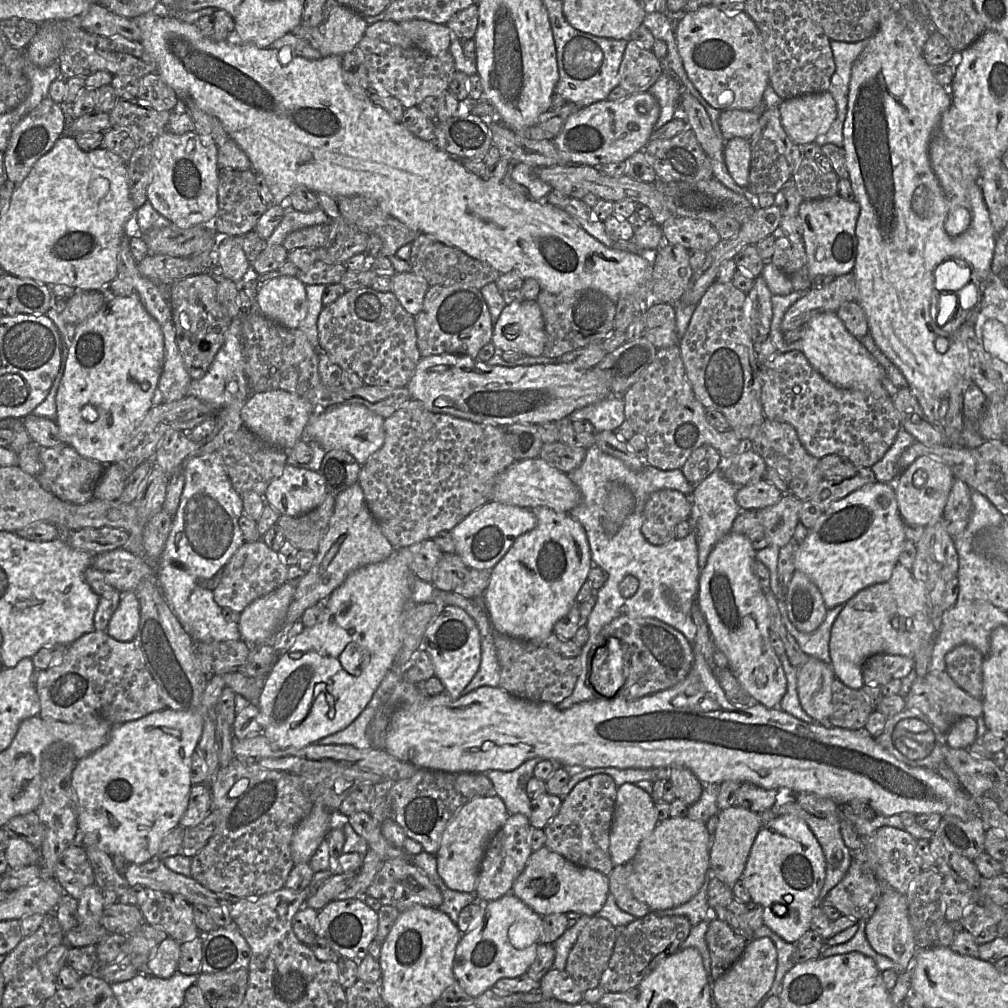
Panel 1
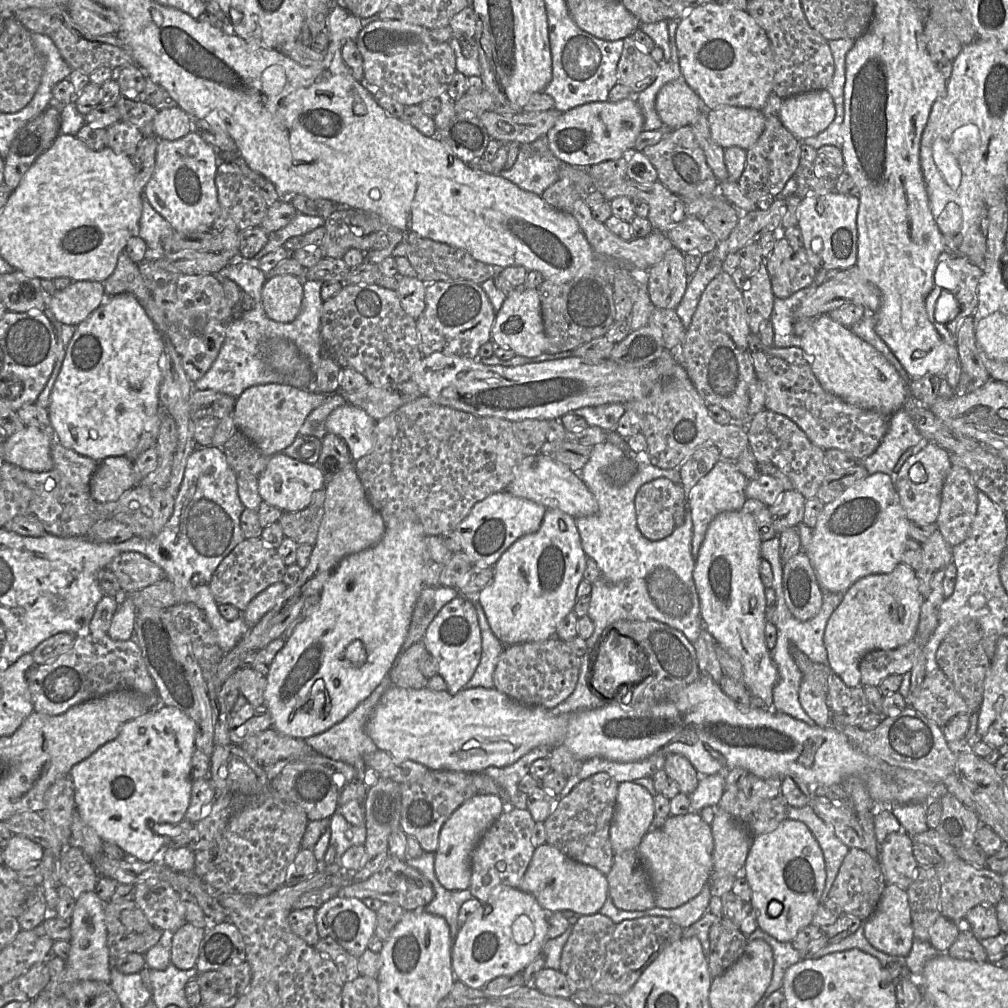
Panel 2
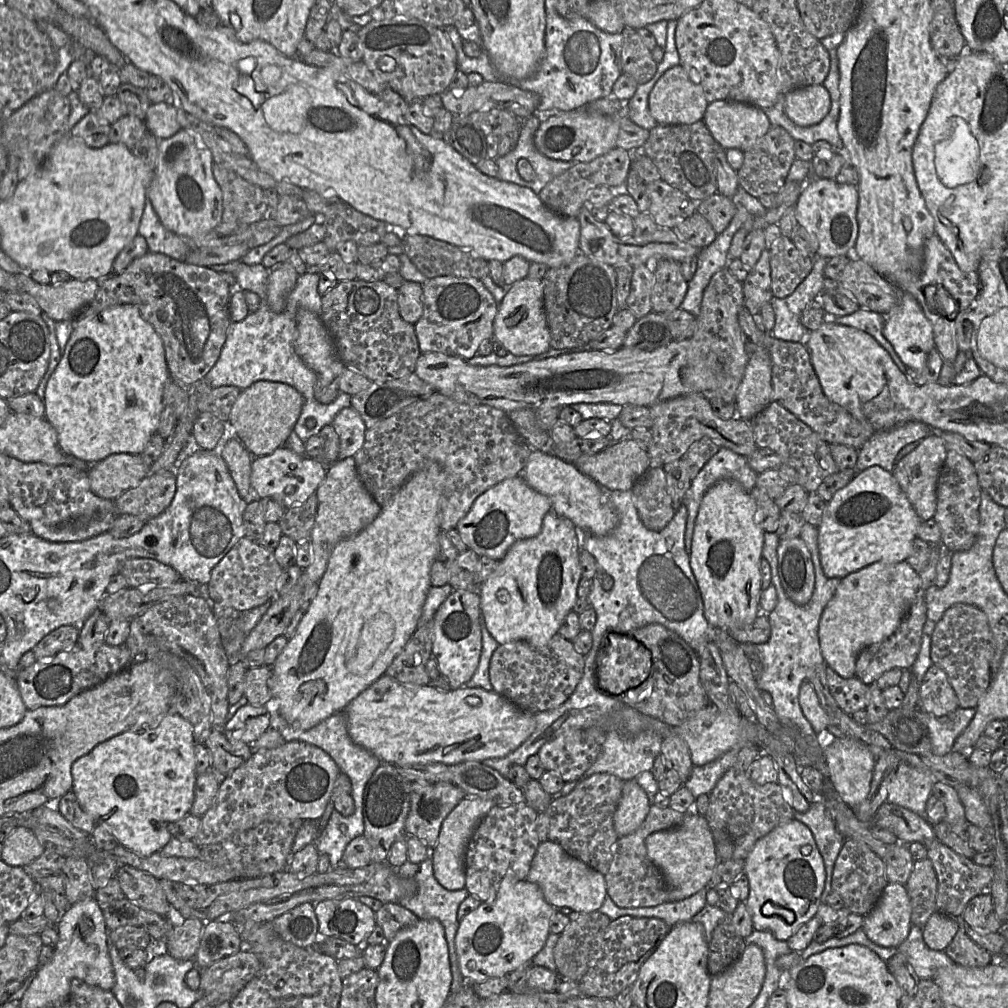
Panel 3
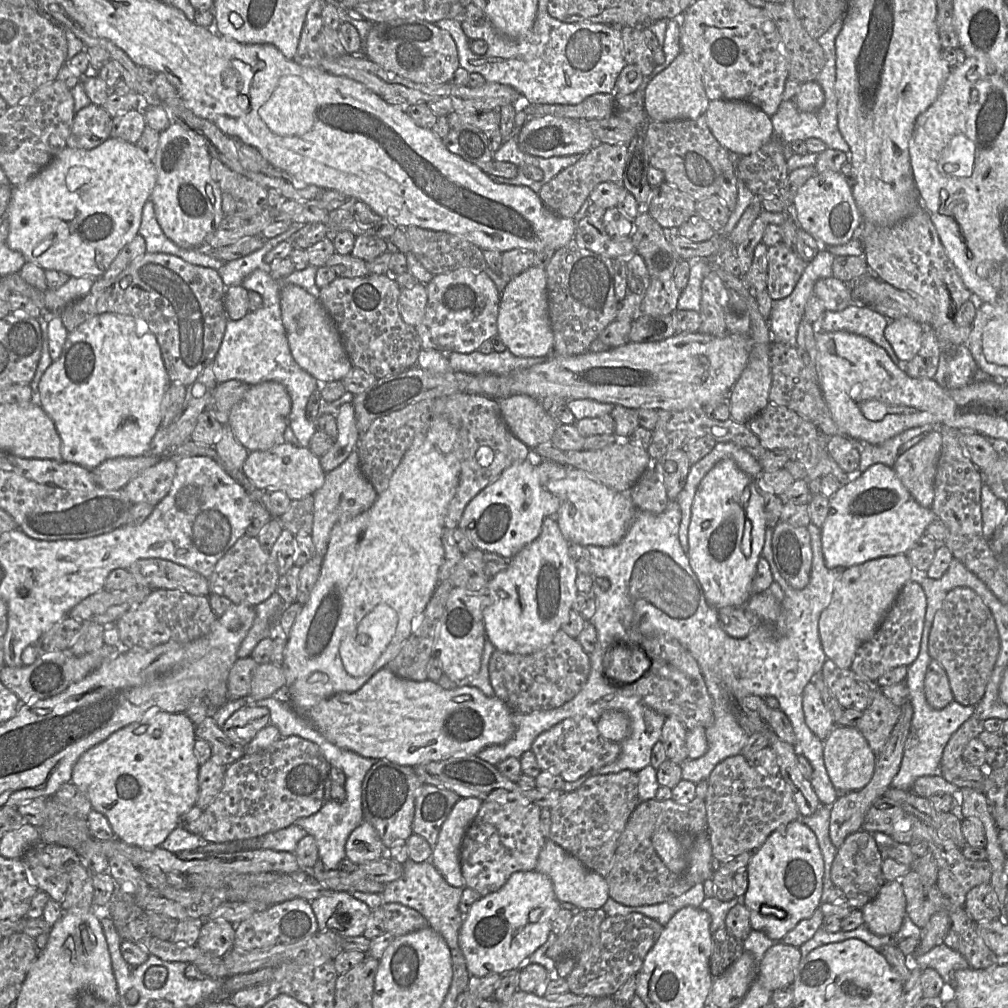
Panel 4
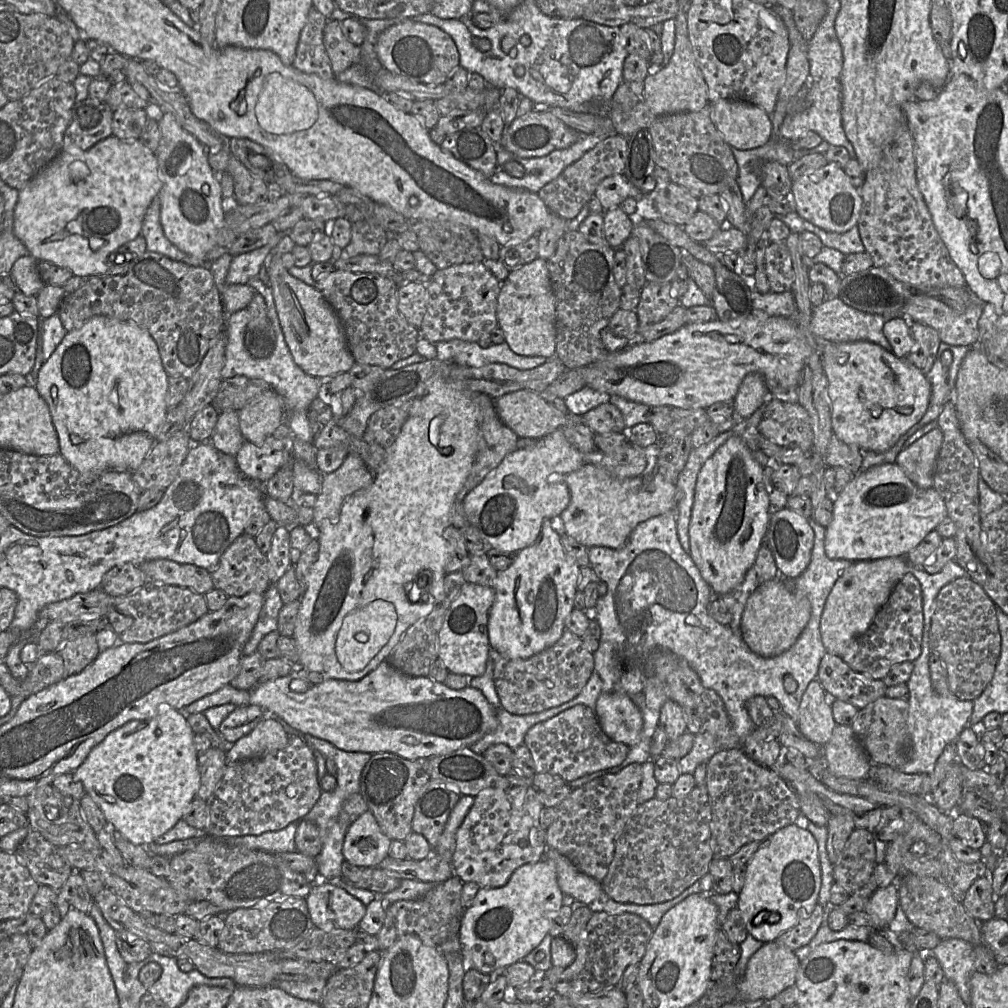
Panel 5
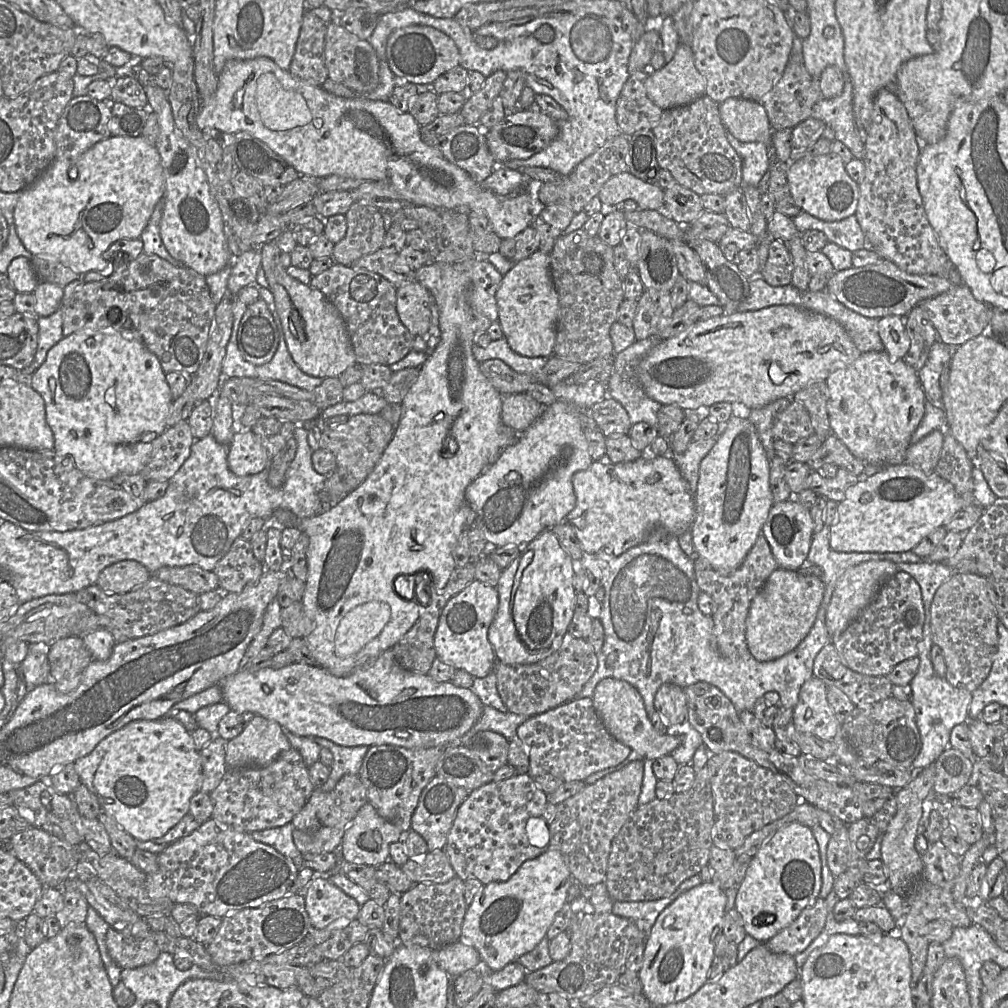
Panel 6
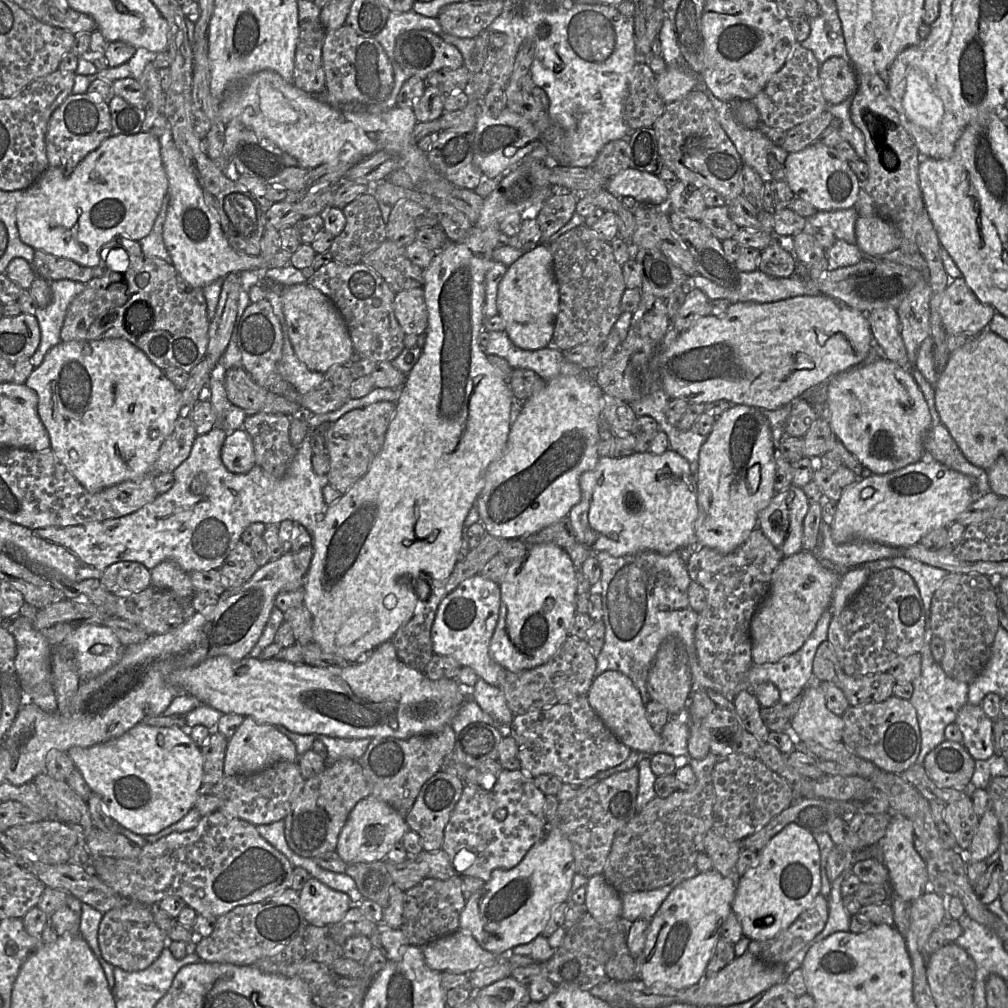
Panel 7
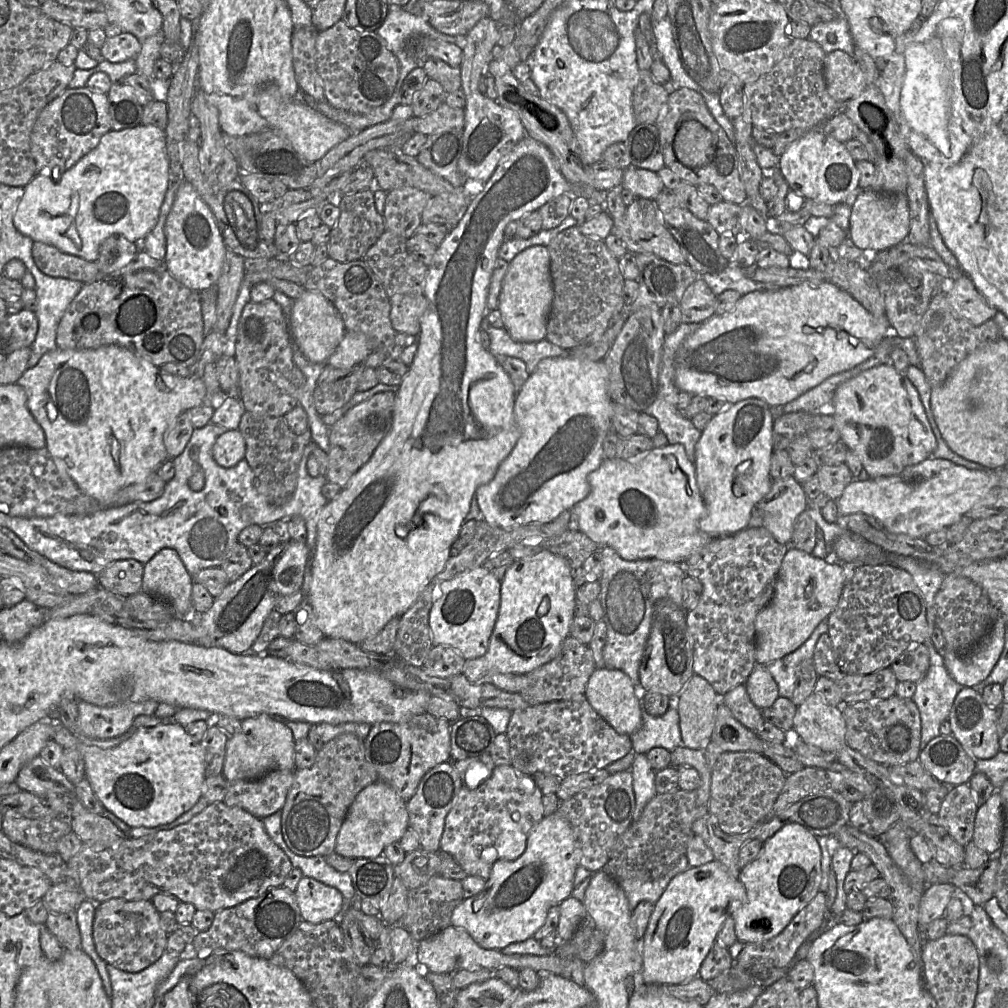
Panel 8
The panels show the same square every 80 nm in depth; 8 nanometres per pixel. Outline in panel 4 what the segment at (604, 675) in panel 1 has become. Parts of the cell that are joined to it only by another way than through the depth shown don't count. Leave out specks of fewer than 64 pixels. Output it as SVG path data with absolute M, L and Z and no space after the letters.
M618 639L610 645L604 657L604 675L610 684L628 685L640 679L650 665L648 656L641 648Z

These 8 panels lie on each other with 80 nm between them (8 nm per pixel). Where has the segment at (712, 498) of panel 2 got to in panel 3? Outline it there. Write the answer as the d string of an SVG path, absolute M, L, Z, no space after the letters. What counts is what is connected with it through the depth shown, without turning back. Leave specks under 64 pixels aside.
M721 447L718 452L704 465L697 476L691 481L683 505L687 508L685 529L685 550L691 552L695 521L701 501L706 492L718 481L732 479L739 482L748 493L756 485L758 474L750 467L746 457L732 450Z

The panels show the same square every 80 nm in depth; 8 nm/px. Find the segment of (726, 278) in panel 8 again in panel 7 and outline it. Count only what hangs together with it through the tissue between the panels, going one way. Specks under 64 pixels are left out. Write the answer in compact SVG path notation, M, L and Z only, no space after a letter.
M759 269L752 272L740 272L739 273L739 284L737 288L724 288L721 287L709 279L703 277L699 273L688 277L685 287L697 288L701 290L709 300L715 299L727 299L730 304L735 302L752 302L758 304L777 302L788 298L797 296L813 296L821 294L817 286L812 283L812 280L808 277L802 277L796 273L795 275L788 278L777 278L769 276Z

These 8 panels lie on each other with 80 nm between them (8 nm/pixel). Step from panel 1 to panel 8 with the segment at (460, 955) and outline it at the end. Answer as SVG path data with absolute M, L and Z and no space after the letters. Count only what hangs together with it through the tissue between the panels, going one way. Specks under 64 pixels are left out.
M555 812L544 816L527 839L524 853L517 859L497 860L485 887L478 894L464 898L453 910L451 924L466 930L483 948L502 950L511 943L527 940L545 923L548 909L571 896L579 865L579 847L567 820Z

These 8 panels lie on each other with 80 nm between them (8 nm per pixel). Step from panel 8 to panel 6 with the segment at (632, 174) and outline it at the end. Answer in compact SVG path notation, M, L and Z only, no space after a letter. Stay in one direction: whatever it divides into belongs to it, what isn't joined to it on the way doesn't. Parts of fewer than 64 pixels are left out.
M628 171L610 177L601 187L598 198L606 209L632 199L640 209L663 210L664 189L657 183L647 183Z

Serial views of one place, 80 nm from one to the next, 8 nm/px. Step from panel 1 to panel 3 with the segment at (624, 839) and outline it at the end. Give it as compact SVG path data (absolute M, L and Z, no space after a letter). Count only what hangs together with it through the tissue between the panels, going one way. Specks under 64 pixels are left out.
M635 779L624 782L613 818L614 829L619 838L633 833L641 826L651 804L647 793Z

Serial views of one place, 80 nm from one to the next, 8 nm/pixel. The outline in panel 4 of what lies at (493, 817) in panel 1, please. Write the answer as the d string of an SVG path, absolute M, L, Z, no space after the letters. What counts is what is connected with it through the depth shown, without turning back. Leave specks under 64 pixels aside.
M460 797L442 824L438 840L432 848L432 864L453 887L466 886L461 870L461 845L482 803L476 797Z

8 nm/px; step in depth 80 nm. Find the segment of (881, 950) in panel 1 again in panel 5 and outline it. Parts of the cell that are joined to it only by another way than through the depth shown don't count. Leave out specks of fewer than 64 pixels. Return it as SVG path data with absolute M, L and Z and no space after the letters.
M894 882L887 887L878 888L870 897L864 911L866 911L881 928L888 928L888 925L895 917L898 904L898 884Z

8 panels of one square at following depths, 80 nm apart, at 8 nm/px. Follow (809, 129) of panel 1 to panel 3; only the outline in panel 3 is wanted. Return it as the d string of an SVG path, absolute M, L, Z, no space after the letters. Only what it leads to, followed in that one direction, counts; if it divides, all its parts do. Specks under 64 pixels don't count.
M823 85L797 88L785 95L785 113L799 126L819 123L829 113L830 108L830 94Z

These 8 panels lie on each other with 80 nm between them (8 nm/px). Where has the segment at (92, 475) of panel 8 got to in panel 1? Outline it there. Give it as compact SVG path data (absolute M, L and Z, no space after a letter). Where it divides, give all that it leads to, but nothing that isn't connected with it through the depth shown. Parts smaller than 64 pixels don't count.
M138 295L108 296L107 302L76 326L64 374L56 394L57 424L61 440L81 456L102 465L119 463L125 446L148 411L155 405L165 357L164 337L159 323L147 312Z

